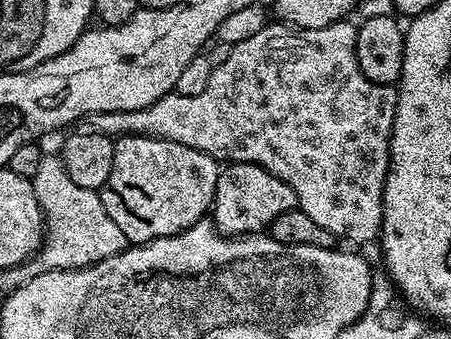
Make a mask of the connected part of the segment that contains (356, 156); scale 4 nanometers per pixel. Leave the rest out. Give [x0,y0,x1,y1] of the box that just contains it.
[80,19,398,241]

